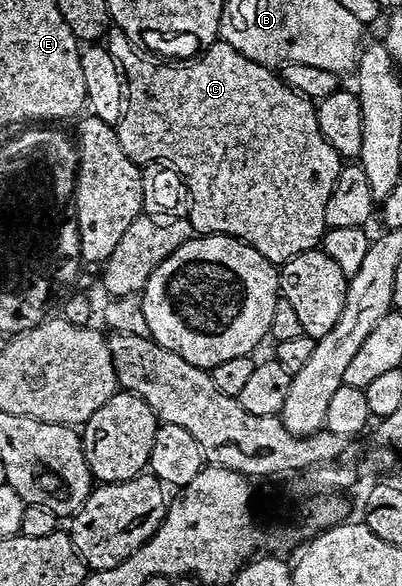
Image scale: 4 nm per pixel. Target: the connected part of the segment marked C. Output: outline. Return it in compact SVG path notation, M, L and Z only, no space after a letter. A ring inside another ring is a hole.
M110 25L107 31L107 45L111 56L115 56L115 60L121 66L122 74L127 76L125 111L121 121L115 127L119 144L123 152L127 152L129 159L135 163L146 164L164 160L181 174L189 186L192 198L188 219L192 223L192 229L198 235L228 234L231 238L240 238L248 246L256 248L268 262L274 264L284 264L303 252L320 247L321 237L327 229L325 224L327 196L331 196L335 188L335 180L341 171L343 159L335 152L335 148L326 140L321 131L317 119L317 107L310 99L303 97L298 90L293 90L276 69L270 68L266 63L256 62L243 56L224 40L212 42L192 60L158 60L143 52L142 47L134 44L118 26Z

